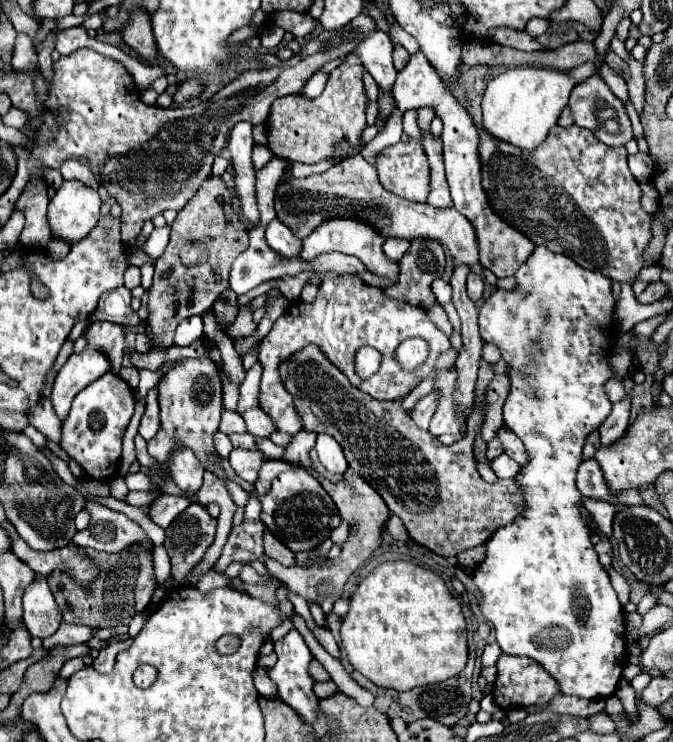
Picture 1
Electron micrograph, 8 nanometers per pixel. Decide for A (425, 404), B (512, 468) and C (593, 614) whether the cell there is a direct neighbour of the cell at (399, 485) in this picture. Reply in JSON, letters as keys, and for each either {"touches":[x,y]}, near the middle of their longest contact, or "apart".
{"A":{"touches":[416,423]},"B":{"touches":[506,478]},"C":{"touches":[515,516]}}

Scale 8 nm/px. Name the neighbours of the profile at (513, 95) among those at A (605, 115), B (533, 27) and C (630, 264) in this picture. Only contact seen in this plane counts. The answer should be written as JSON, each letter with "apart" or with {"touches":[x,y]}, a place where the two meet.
{"A":{"touches":[576,84]},"B":"apart","C":{"touches":[516,145]}}

